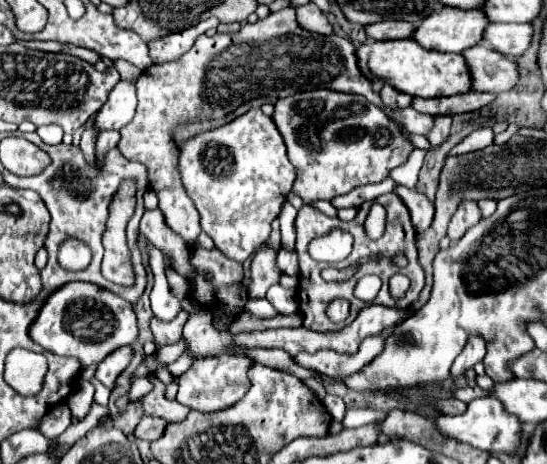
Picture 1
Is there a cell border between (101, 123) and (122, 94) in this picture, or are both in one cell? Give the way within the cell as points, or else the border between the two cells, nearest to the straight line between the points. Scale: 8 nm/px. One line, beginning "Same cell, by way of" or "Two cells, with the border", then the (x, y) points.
Same cell, by way of (107, 118)

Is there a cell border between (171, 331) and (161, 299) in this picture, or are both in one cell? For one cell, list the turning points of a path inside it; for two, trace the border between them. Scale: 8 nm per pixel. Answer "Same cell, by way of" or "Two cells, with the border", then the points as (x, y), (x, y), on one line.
Two cells, with the border (154, 316), (157, 317), (157, 319), (160, 319), (161, 321), (167, 322), (173, 320), (183, 310)

